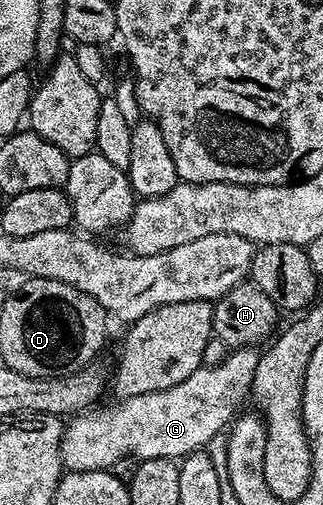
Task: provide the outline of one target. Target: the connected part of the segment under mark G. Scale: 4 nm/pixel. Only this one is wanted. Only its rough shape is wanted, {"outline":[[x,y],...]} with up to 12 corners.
{"outline":[[260,353],[76,415],[67,472],[206,449],[251,396]]}

